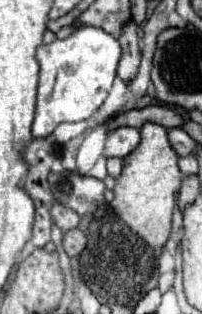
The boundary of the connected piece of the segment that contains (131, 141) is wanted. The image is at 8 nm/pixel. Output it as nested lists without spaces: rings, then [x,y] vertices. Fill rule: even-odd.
[[[120,127],[116,131],[112,131],[108,135],[106,141],[106,149],[104,155],[106,157],[120,157],[124,159],[126,155],[130,155],[130,151],[134,151],[140,143],[140,131],[134,127]]]

